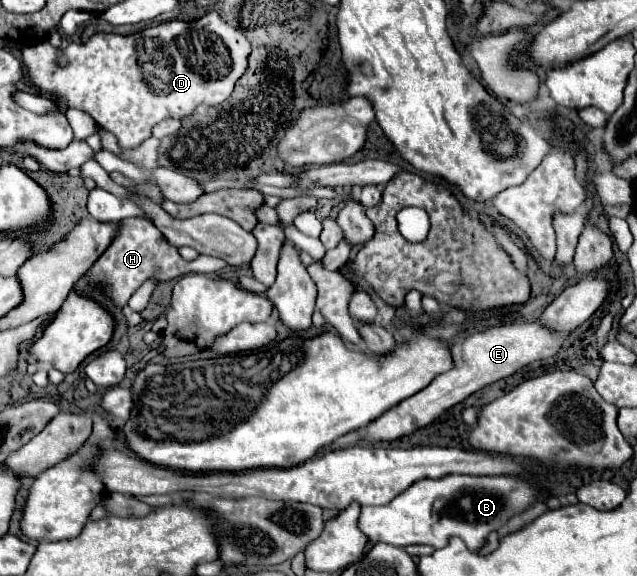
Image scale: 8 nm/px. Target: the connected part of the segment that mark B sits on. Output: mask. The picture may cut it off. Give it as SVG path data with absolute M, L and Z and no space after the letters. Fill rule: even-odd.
M444 476L438 480L418 480L400 496L396 496L386 506L366 506L360 512L358 528L364 532L370 544L386 542L390 546L410 546L410 544L430 544L434 548L444 548L450 536L458 536L466 542L470 550L480 550L492 530L498 530L512 514L522 512L536 500L536 490L512 476Z

